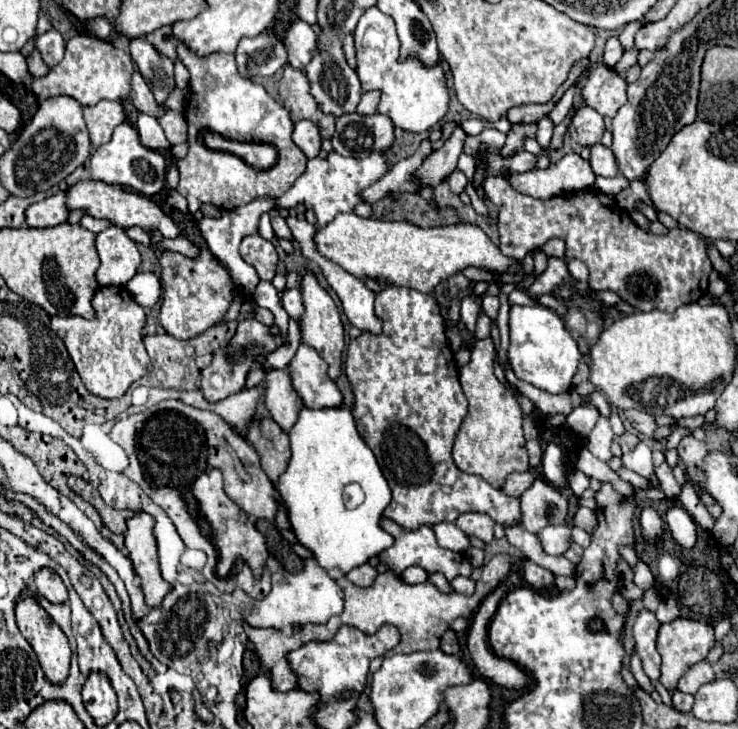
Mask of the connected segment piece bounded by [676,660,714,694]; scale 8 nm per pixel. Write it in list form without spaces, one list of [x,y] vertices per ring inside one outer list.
[[[702,660],[698,664],[694,664],[676,684],[676,688],[680,692],[688,692],[688,694],[696,694],[696,690],[706,684],[706,682],[712,682],[714,680],[714,670],[710,666],[710,662]]]

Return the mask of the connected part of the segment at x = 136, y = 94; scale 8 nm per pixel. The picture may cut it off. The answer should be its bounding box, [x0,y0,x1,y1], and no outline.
[130,72,168,118]

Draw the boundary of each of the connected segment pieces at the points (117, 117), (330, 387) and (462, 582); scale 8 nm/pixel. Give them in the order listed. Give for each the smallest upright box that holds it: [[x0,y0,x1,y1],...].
[[84,100,126,148],[288,344,342,408],[450,576,474,596]]

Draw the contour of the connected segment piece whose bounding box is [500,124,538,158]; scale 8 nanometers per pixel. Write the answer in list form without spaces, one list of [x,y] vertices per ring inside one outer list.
[[[512,124],[512,128],[508,130],[508,138],[506,144],[500,148],[500,154],[506,154],[506,158],[510,154],[516,154],[518,150],[524,150],[524,140],[526,138],[536,138],[536,124]]]

